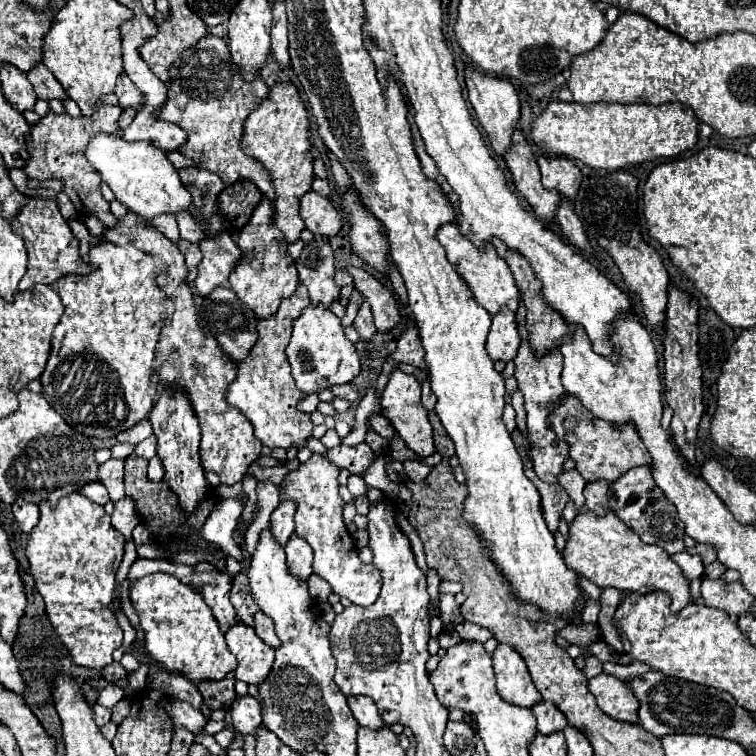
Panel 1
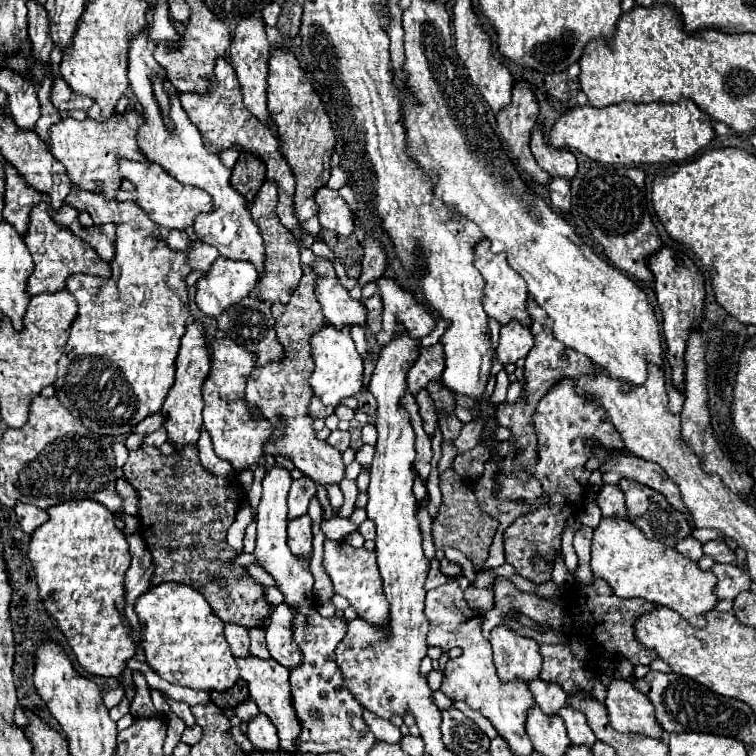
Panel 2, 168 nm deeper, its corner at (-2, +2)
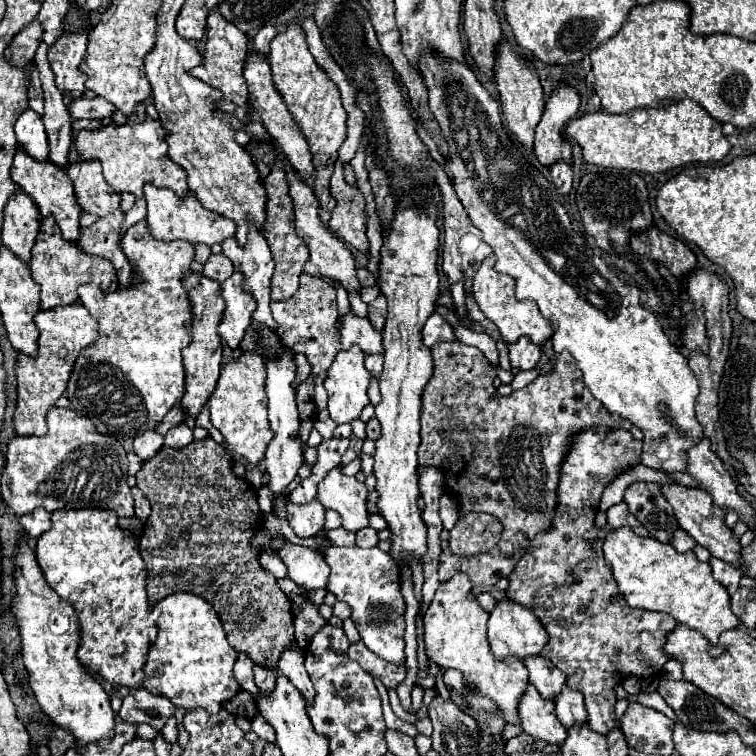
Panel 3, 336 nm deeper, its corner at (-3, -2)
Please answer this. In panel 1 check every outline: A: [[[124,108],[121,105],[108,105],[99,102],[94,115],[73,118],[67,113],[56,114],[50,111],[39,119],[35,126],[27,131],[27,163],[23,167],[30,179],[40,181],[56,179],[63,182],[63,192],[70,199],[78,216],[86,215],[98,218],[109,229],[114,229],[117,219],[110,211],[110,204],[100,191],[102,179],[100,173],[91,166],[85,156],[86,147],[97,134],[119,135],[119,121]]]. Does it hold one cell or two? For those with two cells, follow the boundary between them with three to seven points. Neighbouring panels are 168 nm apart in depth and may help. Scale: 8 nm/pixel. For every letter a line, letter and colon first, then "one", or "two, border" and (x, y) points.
A: one

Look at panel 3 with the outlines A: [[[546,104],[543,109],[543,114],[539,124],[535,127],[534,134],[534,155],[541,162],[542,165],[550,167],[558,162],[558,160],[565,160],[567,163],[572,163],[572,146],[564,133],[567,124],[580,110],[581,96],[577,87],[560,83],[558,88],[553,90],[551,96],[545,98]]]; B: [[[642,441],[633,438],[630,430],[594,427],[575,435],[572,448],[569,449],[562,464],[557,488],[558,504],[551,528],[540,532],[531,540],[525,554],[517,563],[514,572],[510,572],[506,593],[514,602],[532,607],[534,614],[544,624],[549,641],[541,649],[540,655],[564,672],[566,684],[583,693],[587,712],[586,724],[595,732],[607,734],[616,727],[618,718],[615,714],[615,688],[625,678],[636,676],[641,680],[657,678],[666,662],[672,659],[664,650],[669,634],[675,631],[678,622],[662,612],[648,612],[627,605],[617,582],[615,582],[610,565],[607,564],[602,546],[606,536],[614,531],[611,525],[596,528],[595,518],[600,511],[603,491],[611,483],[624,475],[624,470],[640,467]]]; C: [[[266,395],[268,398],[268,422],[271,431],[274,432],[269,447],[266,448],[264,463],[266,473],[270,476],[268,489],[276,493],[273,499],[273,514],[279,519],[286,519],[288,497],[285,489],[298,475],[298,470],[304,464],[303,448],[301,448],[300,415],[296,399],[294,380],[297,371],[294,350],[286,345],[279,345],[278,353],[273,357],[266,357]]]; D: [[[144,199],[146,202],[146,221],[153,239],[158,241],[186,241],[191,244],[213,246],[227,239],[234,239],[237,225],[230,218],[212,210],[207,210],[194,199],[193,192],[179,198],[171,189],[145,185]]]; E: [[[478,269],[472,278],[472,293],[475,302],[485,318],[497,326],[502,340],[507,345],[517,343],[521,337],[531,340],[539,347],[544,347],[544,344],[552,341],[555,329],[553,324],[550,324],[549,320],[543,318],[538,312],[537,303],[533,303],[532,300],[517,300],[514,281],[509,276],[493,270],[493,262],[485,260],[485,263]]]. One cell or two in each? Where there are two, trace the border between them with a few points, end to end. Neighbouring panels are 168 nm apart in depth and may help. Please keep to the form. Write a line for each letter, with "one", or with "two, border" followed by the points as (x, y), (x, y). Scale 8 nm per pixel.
A: one
B: one
C: one
D: one
E: one

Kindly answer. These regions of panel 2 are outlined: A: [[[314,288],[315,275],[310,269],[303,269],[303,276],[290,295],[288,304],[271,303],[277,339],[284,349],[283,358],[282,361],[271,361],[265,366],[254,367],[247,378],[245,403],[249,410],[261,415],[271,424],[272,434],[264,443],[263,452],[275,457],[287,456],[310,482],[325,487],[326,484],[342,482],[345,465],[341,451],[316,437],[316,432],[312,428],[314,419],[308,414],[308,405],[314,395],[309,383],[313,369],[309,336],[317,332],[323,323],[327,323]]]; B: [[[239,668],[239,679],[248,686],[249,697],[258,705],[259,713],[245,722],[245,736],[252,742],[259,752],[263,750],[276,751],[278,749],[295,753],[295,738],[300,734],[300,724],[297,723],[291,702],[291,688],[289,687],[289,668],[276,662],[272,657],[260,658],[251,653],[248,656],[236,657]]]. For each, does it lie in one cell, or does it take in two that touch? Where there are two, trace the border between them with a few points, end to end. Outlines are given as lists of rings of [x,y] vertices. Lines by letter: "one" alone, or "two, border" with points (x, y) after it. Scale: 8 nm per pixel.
A: one
B: two, border (259, 712), (261, 711), (275, 728), (279, 748)

